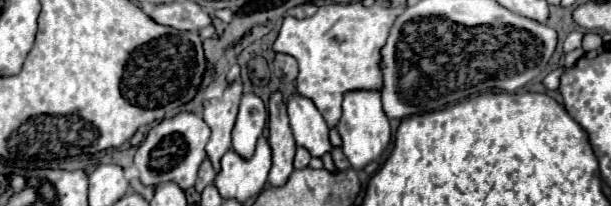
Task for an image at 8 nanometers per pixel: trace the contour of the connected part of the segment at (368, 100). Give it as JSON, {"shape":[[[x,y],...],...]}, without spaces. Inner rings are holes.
{"shape":[[[365,89],[347,91],[343,97],[343,115],[339,119],[337,129],[343,139],[341,145],[343,153],[347,155],[347,159],[355,169],[363,169],[369,161],[377,159],[391,141],[391,127],[387,115],[383,113],[379,91],[365,91]]]}

